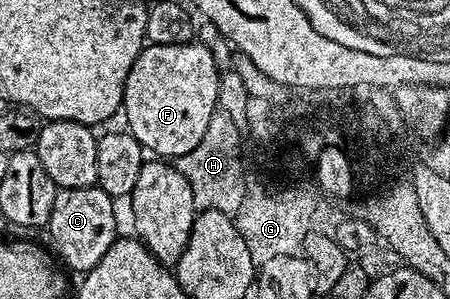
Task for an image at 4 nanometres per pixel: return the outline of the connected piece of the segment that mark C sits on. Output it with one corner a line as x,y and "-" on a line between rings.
97,184
71,190
59,189
52,204
48,231
50,230
50,238
54,241
53,249
57,257
67,267
70,265
79,272
88,271
100,260
100,256
104,256
104,252
108,252
108,248
120,234
118,214
114,211
114,206
115,199

